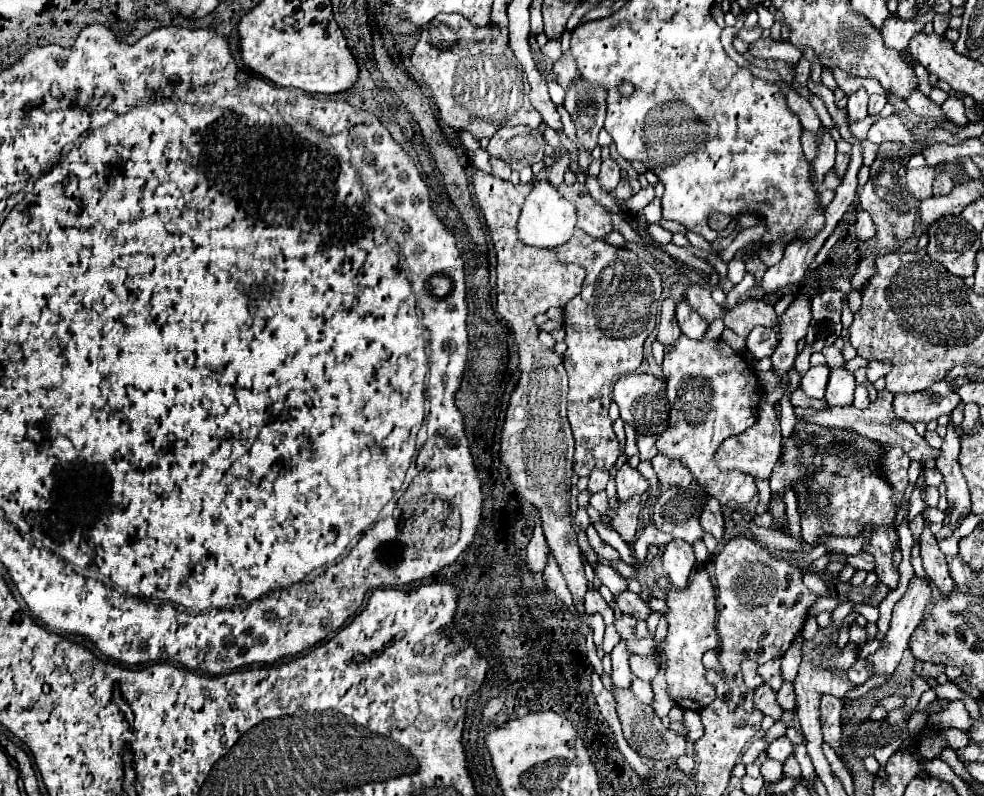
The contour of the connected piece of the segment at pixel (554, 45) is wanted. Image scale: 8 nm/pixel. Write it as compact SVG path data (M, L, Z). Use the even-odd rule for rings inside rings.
M556 39L556 41L548 41L544 47L542 47L542 53L546 55L546 59L550 59L552 63L556 63L558 59L560 59L560 55L562 55L562 51L560 51L560 41Z

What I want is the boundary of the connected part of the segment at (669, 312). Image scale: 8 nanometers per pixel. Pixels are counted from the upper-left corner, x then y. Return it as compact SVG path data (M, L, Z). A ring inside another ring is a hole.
M666 299L662 303L662 313L660 313L656 341L662 343L664 347L666 345L674 345L674 341L678 341L678 337L680 337L680 329L678 329L676 317L674 317L674 309L676 309L676 303L672 299Z

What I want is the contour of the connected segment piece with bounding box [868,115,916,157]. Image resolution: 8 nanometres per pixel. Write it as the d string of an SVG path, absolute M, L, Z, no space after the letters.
M890 115L890 117L880 117L872 123L870 131L868 131L868 139L876 145L880 145L882 141L896 141L896 143L904 143L904 149L902 149L902 157L908 155L914 147L916 147L916 137L906 129L906 125L896 117L896 115Z

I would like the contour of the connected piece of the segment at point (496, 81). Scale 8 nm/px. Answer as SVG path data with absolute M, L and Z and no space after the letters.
M440 13L438 17L434 17L434 21L430 21L430 25L422 27L420 41L414 47L411 63L422 73L422 83L430 89L430 97L438 107L440 121L452 129L468 131L476 139L484 139L484 137L492 137L500 127L524 125L536 129L542 123L540 113L528 101L530 87L522 67L518 65L516 57L508 47L506 27L496 27L496 25L474 27L466 17L458 13Z

